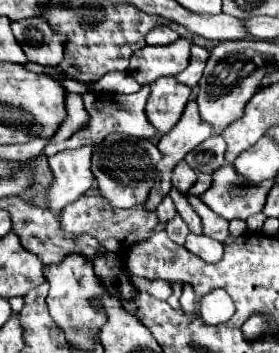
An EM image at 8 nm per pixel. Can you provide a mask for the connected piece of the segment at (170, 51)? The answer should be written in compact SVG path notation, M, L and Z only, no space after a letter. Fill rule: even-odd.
M179 38L167 46L145 46L131 56L129 74L141 84L151 84L161 76L175 76L187 68L189 42Z

